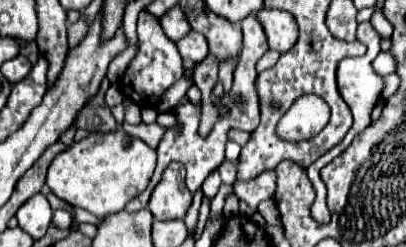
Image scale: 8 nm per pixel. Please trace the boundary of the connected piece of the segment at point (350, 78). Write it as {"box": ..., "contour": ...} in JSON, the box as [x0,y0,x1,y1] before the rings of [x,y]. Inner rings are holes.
{"box":[308,22,382,178],"contour":[[[370,22],[358,24],[358,36],[364,36],[364,46],[368,48],[366,54],[364,54],[364,56],[356,56],[356,58],[344,58],[344,60],[340,60],[338,70],[336,70],[338,92],[340,92],[340,96],[344,98],[344,102],[350,106],[352,116],[354,116],[354,124],[352,124],[352,128],[348,130],[348,134],[344,136],[344,140],[342,140],[340,144],[336,144],[332,150],[328,150],[320,160],[316,160],[316,162],[308,168],[308,176],[312,176],[312,178],[320,178],[320,170],[322,170],[328,162],[332,162],[342,150],[346,150],[346,148],[350,146],[352,138],[354,138],[358,132],[362,132],[362,130],[370,124],[370,112],[372,112],[372,108],[374,108],[374,104],[376,104],[376,98],[378,98],[380,92],[382,92],[382,78],[380,78],[380,76],[374,72],[374,68],[372,68],[372,60],[374,60],[374,58],[378,56],[378,52],[380,52],[380,36],[378,36],[378,32],[372,28]]]}

